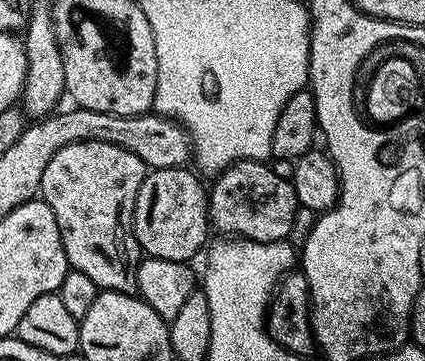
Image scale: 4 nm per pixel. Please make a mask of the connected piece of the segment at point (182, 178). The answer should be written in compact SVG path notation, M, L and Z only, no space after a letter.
M186 166L148 170L137 193L135 240L152 259L186 263L194 260L194 255L199 250L202 252L208 242L209 195L205 187L199 184L200 176L194 170L187 170Z

